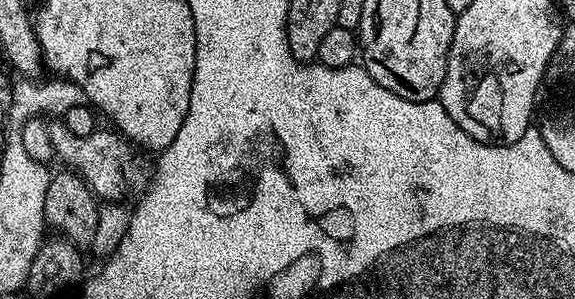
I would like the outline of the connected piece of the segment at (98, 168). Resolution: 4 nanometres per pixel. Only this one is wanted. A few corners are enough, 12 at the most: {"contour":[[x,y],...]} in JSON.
{"contour":[[47,128],[56,158],[96,197],[123,199],[140,168],[122,134]]}

